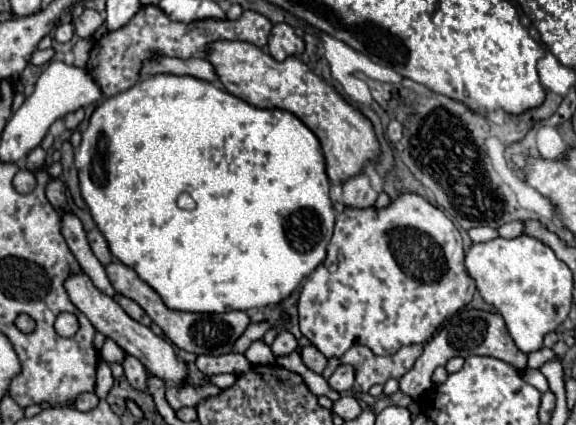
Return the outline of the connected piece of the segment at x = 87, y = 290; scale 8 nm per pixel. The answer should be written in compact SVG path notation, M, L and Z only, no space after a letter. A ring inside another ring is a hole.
M81 272L77 276L69 276L69 280L65 280L65 290L69 294L69 300L89 318L89 322L95 326L97 332L105 334L107 338L113 338L127 354L139 358L153 376L157 376L165 382L175 382L175 384L181 384L185 380L185 376L187 376L185 362L181 362L175 356L171 344L167 340L155 336L151 332L151 328L147 328L143 324L137 324L137 320L133 320L111 296L97 290L87 274Z

